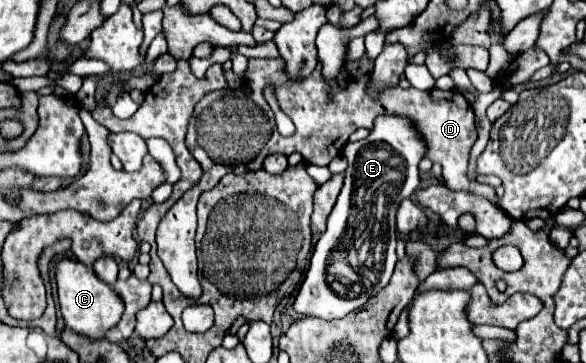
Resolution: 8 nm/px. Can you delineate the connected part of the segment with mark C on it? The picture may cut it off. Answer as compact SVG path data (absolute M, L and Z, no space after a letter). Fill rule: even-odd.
M104 256L94 262L94 270L84 266L82 262L76 260L60 260L56 266L56 284L58 284L58 302L60 302L60 312L64 318L64 324L68 330L82 334L90 340L102 340L106 338L108 330L114 328L120 318L122 318L122 302L118 302L118 296L110 288L118 280L118 264L114 258ZM96 274L98 280L96 278ZM106 282L106 284L104 284Z

